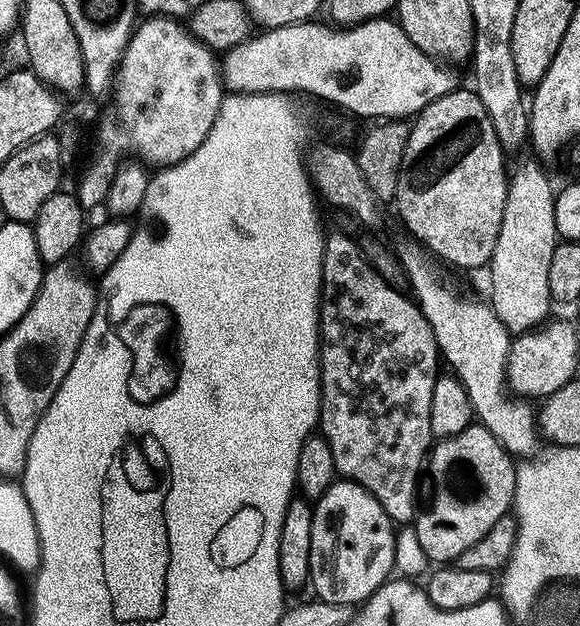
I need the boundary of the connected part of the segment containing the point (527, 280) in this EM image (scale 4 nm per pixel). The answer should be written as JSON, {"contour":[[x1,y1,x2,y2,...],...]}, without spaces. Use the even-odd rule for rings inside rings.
{"contour":[[535,162,514,167,507,187,505,212,501,216,501,232,489,263,491,298,489,305,508,334,518,336,548,321,553,301,549,292,549,264,557,239,554,223,556,191,551,190,547,174]]}

